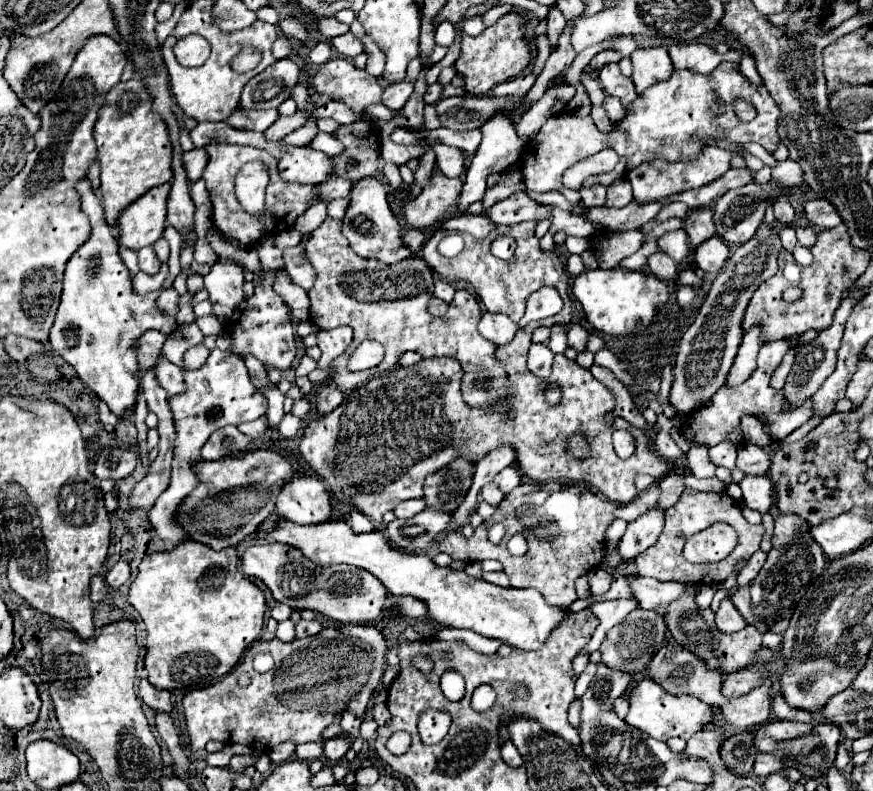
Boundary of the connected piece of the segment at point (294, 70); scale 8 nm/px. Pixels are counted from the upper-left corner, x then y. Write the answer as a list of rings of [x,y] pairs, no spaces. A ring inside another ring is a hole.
[[[290,58],[276,60],[272,66],[256,74],[244,86],[240,106],[256,108],[256,110],[276,108],[290,96],[290,90],[298,82],[298,74],[300,74],[300,68]]]

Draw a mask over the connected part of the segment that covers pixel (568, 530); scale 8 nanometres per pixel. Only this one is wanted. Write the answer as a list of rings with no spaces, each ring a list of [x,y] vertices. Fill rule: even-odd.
[[[532,482],[520,484],[516,490],[512,490],[512,494],[504,496],[492,518],[486,520],[482,526],[478,526],[472,538],[466,540],[460,532],[442,536],[440,552],[446,552],[454,560],[464,560],[464,562],[498,560],[504,566],[504,572],[508,574],[512,588],[536,588],[544,594],[548,604],[570,606],[576,600],[576,590],[574,590],[576,578],[584,576],[592,568],[598,568],[602,558],[606,556],[606,546],[604,546],[606,528],[616,518],[632,522],[640,514],[648,512],[656,504],[658,488],[648,488],[644,496],[636,498],[630,504],[614,504],[602,500],[588,488],[574,488],[574,492],[566,492],[564,498],[560,494],[562,492],[554,492],[554,498],[550,498],[548,484],[532,484]],[[494,524],[508,526],[506,536],[502,538],[500,544],[492,544],[488,540],[488,528]],[[514,534],[524,534],[528,540],[528,552],[520,558],[512,556],[506,550],[506,542]]]

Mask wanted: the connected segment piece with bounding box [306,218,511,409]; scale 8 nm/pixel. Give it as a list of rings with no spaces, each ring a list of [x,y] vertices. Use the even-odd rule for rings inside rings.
[[[326,218],[320,228],[316,228],[310,234],[310,240],[306,244],[306,258],[312,264],[312,268],[316,270],[316,282],[314,286],[308,290],[310,296],[310,320],[318,326],[318,328],[338,328],[338,326],[352,326],[354,328],[354,340],[350,344],[350,354],[342,354],[338,356],[332,366],[336,368],[334,374],[334,382],[342,392],[354,390],[356,386],[368,382],[372,376],[390,370],[396,364],[396,358],[406,352],[406,350],[414,350],[418,354],[422,354],[422,358],[440,358],[440,356],[450,356],[454,360],[458,360],[464,368],[464,377],[462,379],[462,395],[465,402],[471,407],[482,407],[486,409],[494,409],[500,405],[511,405],[510,388],[508,388],[508,374],[504,370],[504,362],[500,362],[494,352],[496,346],[492,342],[488,342],[486,338],[480,336],[478,332],[478,322],[482,316],[482,308],[480,302],[468,292],[468,290],[458,290],[454,300],[450,302],[450,308],[446,312],[444,318],[432,318],[426,310],[428,300],[432,298],[434,292],[434,280],[432,280],[432,270],[428,268],[428,264],[420,258],[420,256],[412,256],[406,260],[400,260],[396,264],[384,264],[378,260],[364,260],[356,254],[352,254],[348,240],[342,236],[342,220]],[[368,338],[378,340],[384,348],[386,348],[386,356],[384,360],[372,368],[372,370],[362,370],[362,372],[350,372],[348,370],[348,360],[352,356],[352,352],[356,350],[356,346]],[[492,378],[490,382],[490,390],[488,392],[476,388],[478,380]]]

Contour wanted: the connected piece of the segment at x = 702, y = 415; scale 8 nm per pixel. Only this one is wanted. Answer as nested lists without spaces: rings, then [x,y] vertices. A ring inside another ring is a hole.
[[[782,338],[776,342],[764,342],[758,352],[758,368],[752,372],[752,376],[740,386],[722,384],[720,390],[708,400],[706,408],[700,408],[688,416],[688,420],[684,422],[684,432],[680,432],[680,436],[688,444],[698,444],[698,446],[708,446],[708,448],[716,446],[720,442],[740,444],[744,440],[742,428],[740,428],[742,414],[756,416],[760,422],[764,422],[768,426],[768,434],[772,436],[772,440],[784,440],[790,432],[800,428],[806,420],[812,418],[812,410],[814,410],[812,398],[808,398],[808,400],[804,400],[804,404],[796,406],[784,398],[784,390],[776,390],[770,386],[770,376],[778,368],[778,364],[782,362],[782,358],[788,350],[790,350],[788,338]]]

